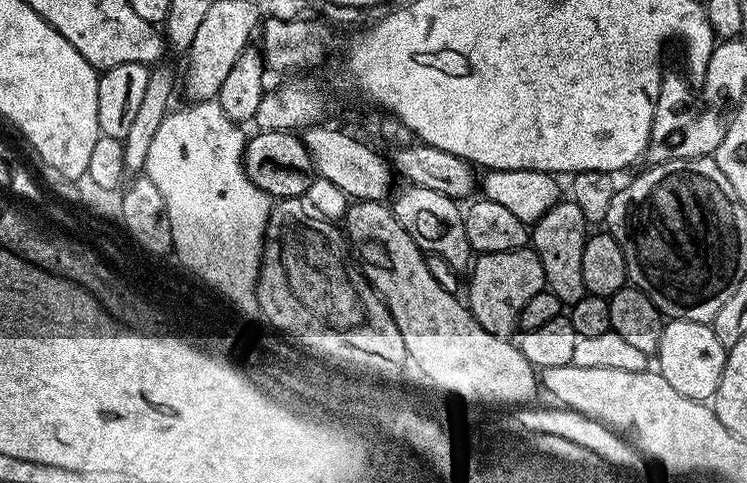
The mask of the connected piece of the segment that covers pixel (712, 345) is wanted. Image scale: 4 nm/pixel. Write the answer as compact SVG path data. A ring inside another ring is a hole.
M669 319L660 330L660 345L654 353L658 371L666 378L674 390L684 394L686 398L711 401L718 390L718 382L722 378L722 370L728 353L718 342L711 324L690 322L689 320Z

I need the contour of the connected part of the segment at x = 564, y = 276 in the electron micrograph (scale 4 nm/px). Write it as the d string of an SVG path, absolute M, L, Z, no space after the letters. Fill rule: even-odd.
M558 202L530 228L530 248L542 262L547 291L559 298L561 305L571 306L585 296L582 282L582 250L590 235L590 225L582 210L571 202Z

